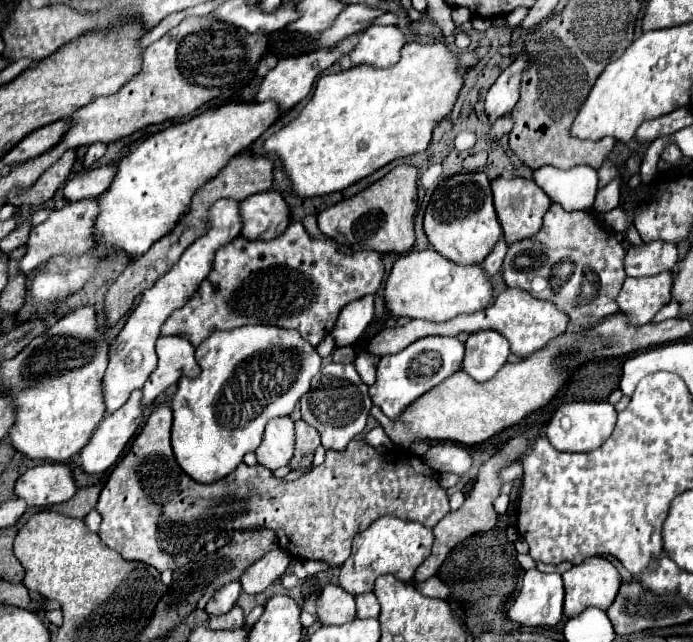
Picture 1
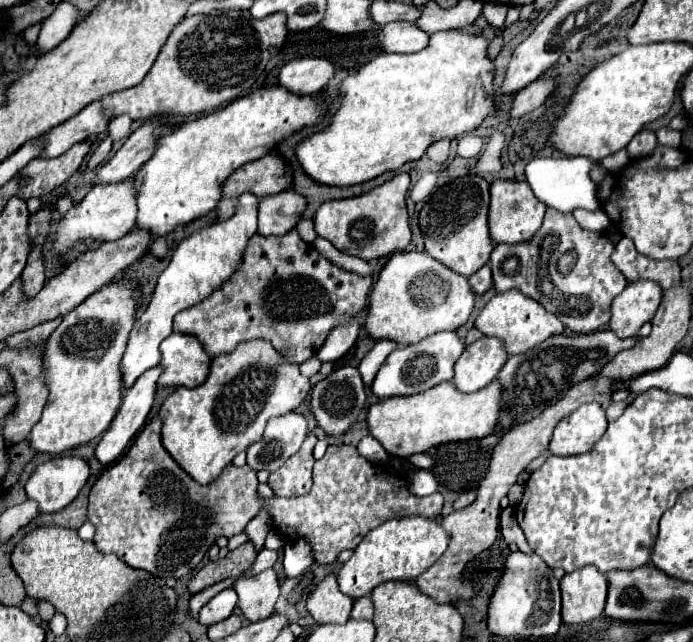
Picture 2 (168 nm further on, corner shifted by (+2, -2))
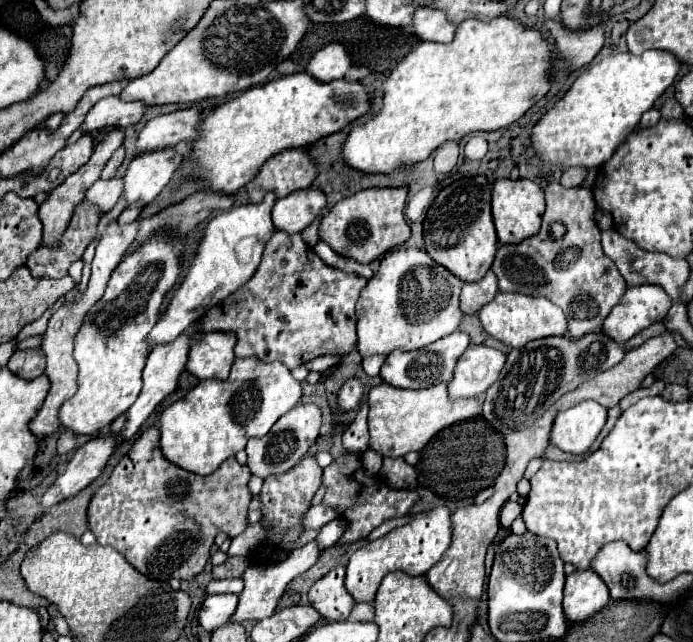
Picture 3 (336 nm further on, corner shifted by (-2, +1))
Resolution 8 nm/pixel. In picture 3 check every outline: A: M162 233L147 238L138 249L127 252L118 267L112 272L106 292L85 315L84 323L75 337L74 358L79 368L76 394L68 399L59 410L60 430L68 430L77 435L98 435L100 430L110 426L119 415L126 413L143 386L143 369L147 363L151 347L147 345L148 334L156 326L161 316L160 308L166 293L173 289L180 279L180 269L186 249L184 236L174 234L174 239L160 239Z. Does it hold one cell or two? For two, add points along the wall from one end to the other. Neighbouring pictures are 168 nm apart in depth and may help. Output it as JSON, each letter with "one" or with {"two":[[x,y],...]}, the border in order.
{"A":"one"}

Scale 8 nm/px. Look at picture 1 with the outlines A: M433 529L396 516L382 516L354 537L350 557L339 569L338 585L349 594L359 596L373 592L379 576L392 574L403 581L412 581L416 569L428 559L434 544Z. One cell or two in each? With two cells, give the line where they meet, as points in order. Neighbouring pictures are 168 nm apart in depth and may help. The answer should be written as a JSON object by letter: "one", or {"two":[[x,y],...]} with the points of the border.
{"A":"one"}

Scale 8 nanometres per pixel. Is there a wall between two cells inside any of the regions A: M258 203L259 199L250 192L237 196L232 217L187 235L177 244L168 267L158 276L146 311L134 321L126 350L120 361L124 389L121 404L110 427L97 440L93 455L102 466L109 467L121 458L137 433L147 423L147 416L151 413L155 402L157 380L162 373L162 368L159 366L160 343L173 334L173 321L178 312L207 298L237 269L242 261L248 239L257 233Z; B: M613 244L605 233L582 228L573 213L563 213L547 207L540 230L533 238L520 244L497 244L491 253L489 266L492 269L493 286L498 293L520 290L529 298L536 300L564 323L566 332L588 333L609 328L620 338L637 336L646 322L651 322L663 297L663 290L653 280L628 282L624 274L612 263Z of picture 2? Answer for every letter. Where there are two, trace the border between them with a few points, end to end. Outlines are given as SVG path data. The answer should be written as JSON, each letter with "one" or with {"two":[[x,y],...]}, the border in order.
{"A":{"two":[[158,365],[148,369],[132,385],[124,390]]},"B":{"two":[[628,282],[610,304],[608,327]]}}

